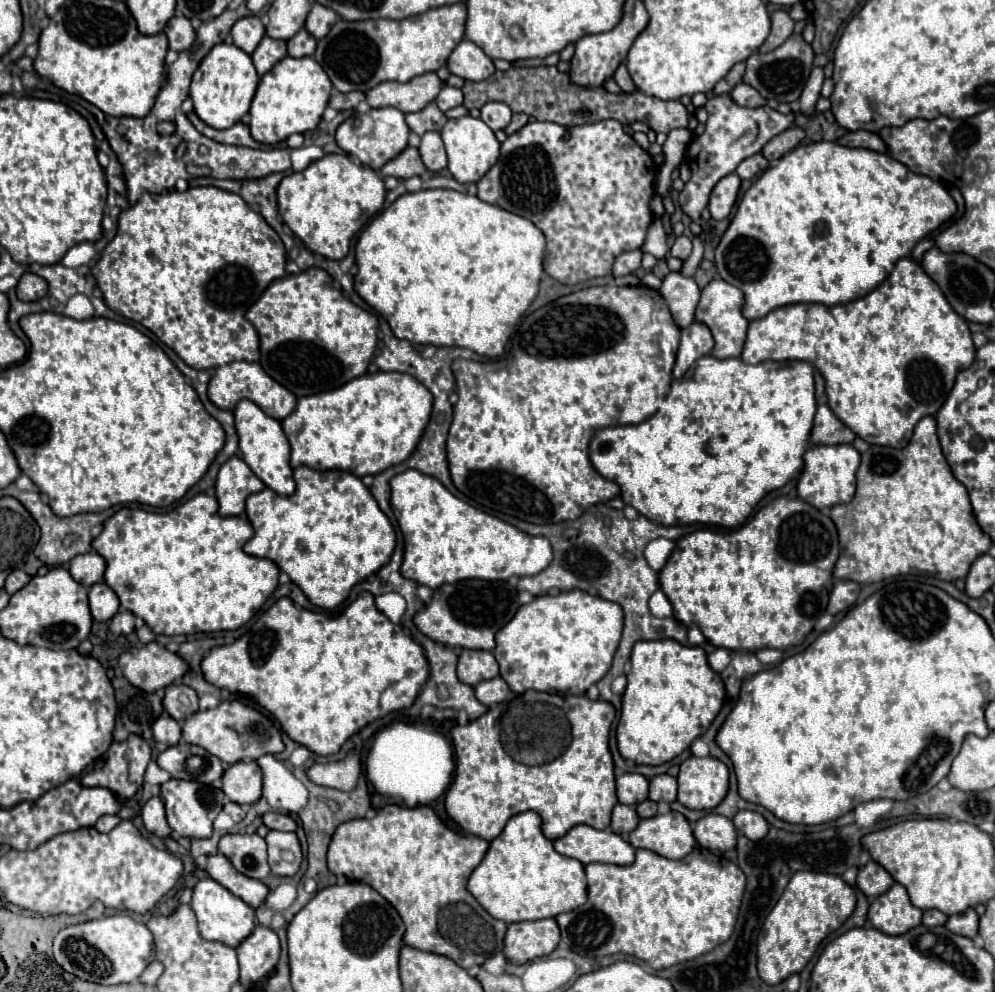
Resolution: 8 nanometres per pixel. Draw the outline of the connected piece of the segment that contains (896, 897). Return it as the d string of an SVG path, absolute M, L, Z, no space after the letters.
M899 883L879 895L869 907L869 921L887 935L903 935L921 925L921 915L923 911L909 901L905 887Z

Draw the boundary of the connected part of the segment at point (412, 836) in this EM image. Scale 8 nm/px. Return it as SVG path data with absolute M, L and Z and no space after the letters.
M387 805L377 811L373 819L353 819L337 827L327 853L329 871L349 881L361 881L381 893L401 915L407 931L405 945L437 953L453 959L463 969L483 965L491 955L503 949L507 923L491 917L477 899L467 891L467 881L473 869L481 863L489 849L489 841L473 835L457 835L451 831L431 807L399 807Z

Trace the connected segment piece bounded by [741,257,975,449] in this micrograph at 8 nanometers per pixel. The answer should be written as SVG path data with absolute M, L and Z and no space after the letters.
M903 257L895 263L891 275L861 299L833 307L819 303L785 305L763 319L751 321L741 359L745 363L801 359L815 365L827 383L829 407L857 437L871 445L903 449L909 443L917 421L935 415L947 401L957 373L969 369L975 359L975 345L967 321L953 311L939 285L917 261Z

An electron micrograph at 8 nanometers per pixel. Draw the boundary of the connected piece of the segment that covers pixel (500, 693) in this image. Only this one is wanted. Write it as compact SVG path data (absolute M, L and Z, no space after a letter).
M495 677L495 679L489 679L489 681L481 681L475 687L475 695L483 705L501 703L501 701L505 701L507 693L509 693L509 685L501 677Z

